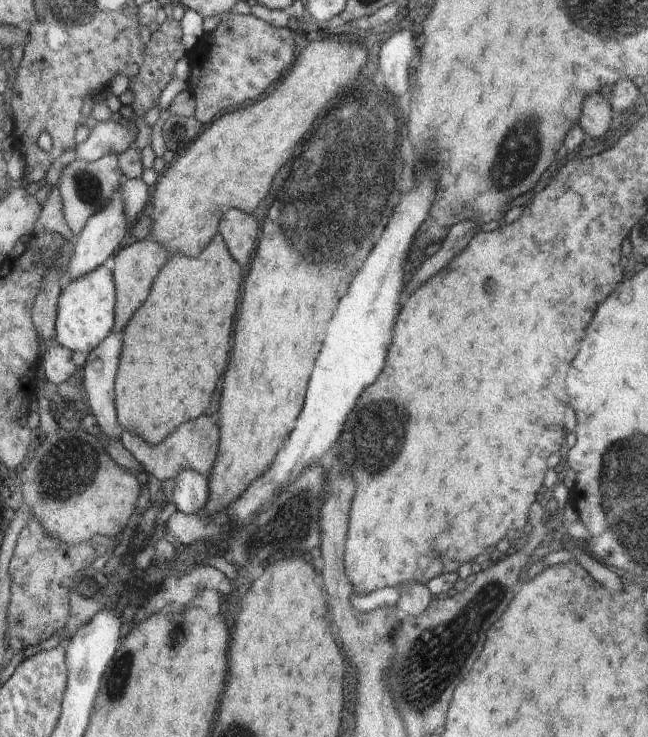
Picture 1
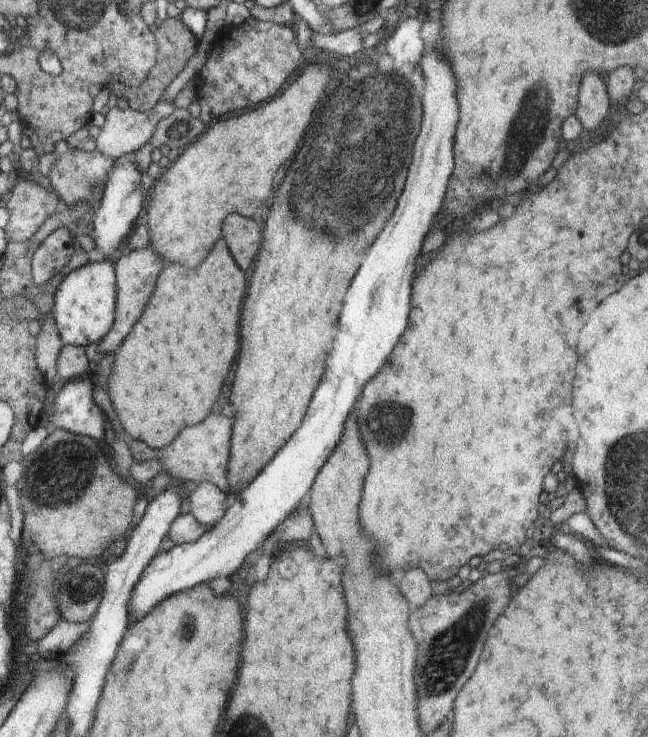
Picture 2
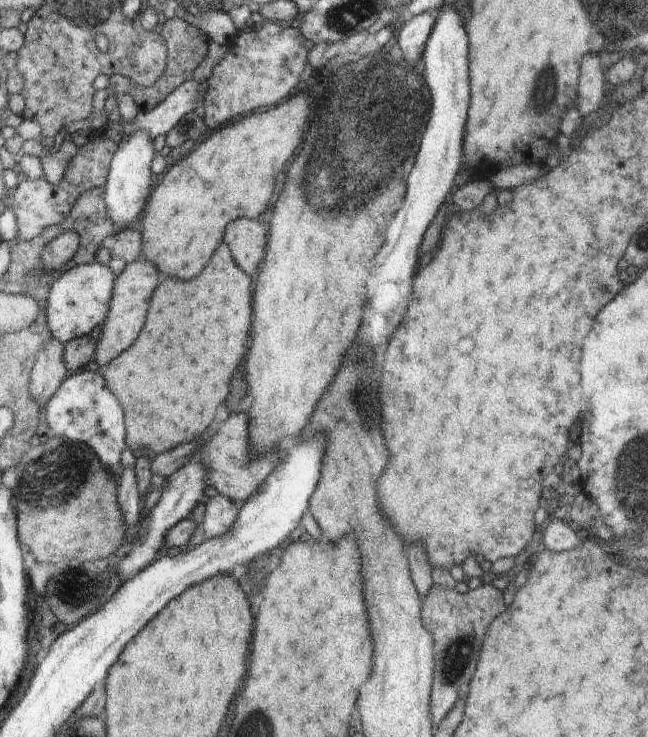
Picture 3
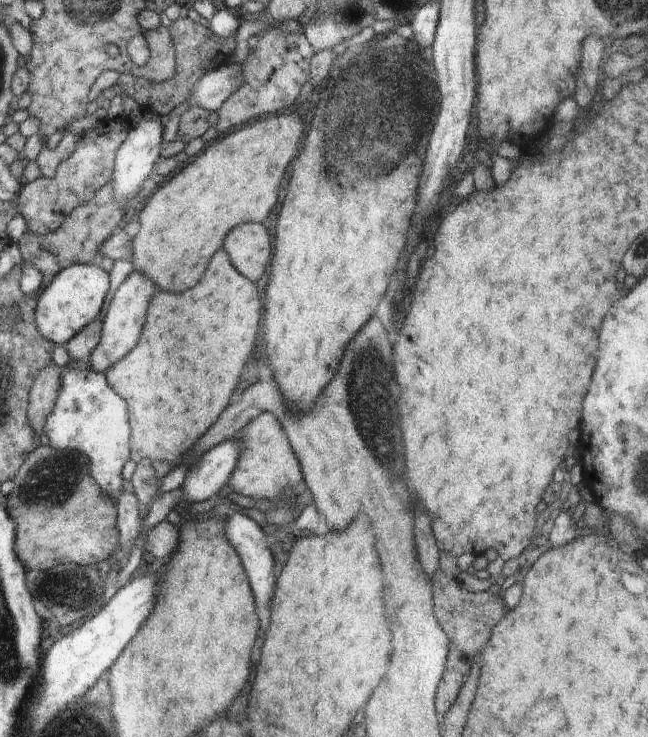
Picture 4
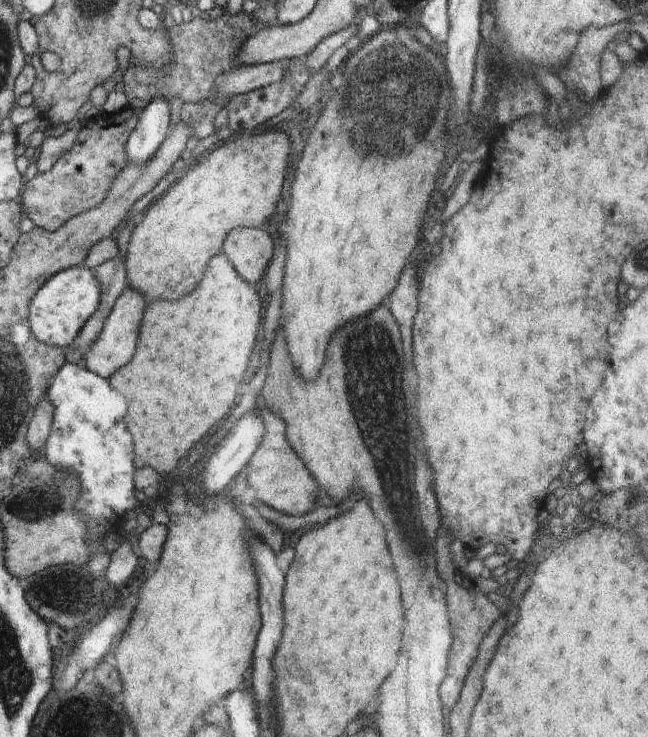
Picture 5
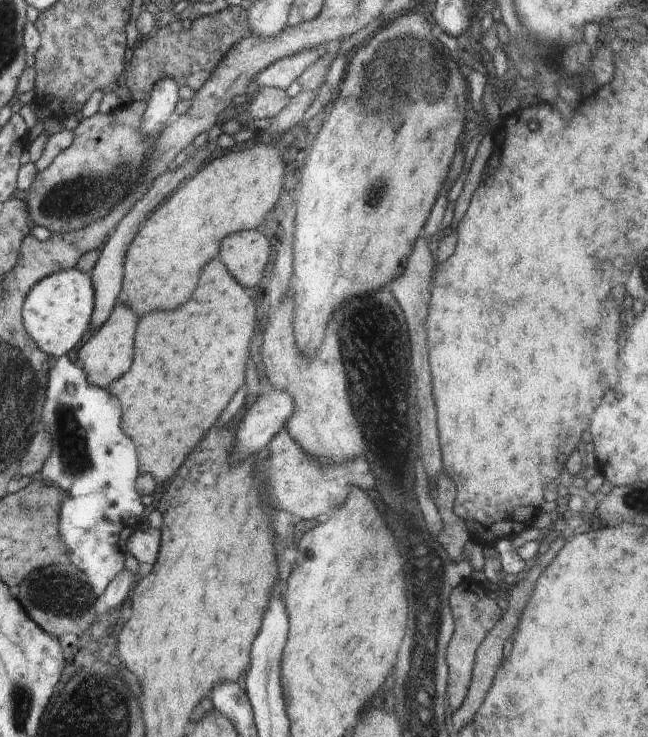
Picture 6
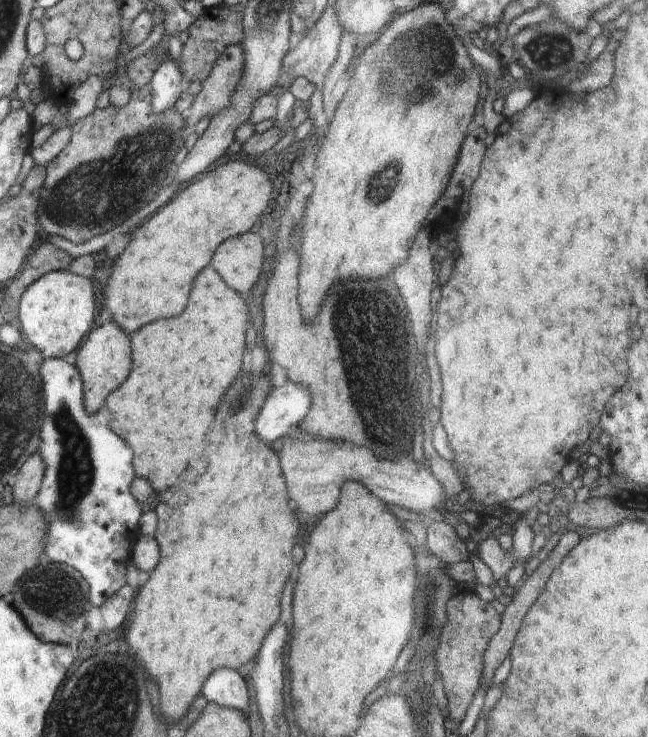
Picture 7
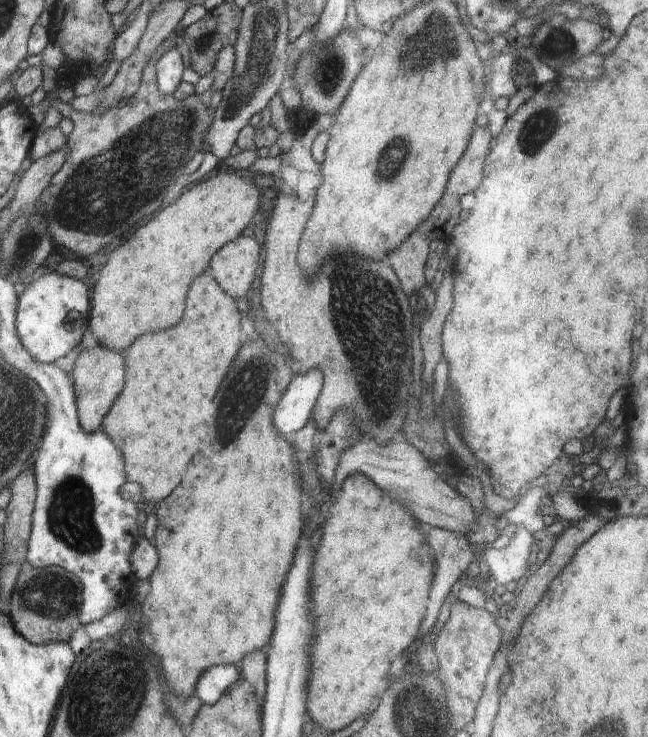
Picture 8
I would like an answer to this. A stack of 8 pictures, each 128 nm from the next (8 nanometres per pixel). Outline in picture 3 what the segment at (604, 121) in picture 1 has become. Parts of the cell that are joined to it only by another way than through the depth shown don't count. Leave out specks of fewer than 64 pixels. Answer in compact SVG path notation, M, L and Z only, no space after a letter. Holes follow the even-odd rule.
M586 54L580 68L580 86L575 104L582 118L598 110L607 99L608 86L600 66L600 58Z

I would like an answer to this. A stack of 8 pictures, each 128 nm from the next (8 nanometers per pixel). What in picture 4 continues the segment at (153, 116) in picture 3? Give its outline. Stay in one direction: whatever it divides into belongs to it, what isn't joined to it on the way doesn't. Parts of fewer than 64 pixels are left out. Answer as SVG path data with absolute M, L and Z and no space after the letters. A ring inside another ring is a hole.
M222 64L198 80L188 100L177 111L181 114L192 104L206 108L210 112L220 110L222 104L228 100L228 96L234 94L242 82L244 82L242 64Z

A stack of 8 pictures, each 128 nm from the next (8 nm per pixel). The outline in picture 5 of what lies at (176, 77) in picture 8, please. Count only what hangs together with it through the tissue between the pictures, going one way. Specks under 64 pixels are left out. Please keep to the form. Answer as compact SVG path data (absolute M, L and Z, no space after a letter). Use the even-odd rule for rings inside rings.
M156 98L142 108L140 118L124 148L132 164L148 162L166 140L170 128L170 107L164 98Z

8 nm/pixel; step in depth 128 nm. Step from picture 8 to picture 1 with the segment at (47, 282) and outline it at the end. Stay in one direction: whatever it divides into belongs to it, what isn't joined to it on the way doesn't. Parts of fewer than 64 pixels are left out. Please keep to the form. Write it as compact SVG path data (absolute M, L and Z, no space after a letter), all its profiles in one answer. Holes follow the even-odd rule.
M110 263L80 279L64 283L57 304L55 343L71 352L90 352L112 332L115 319L115 284Z

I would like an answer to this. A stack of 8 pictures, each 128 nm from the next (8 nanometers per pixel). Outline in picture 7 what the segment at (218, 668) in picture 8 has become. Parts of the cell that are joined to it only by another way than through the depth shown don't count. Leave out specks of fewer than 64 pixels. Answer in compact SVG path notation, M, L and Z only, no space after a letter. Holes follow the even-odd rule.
M216 670L204 684L202 694L208 702L228 708L236 708L247 716L250 708L250 692L246 679L236 670Z

